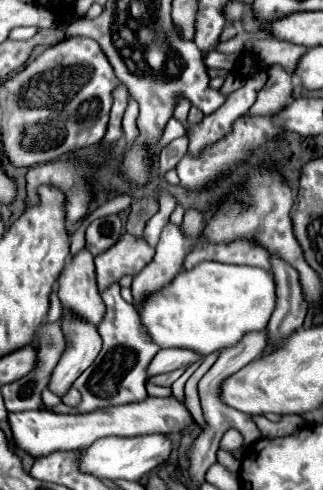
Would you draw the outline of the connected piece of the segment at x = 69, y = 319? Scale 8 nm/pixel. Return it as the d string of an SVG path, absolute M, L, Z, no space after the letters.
M69 314L65 316L63 324L65 338L71 342L71 346L65 350L65 356L61 356L49 382L49 390L57 396L65 396L73 382L95 362L97 354L101 352L101 338L93 324L85 324Z

